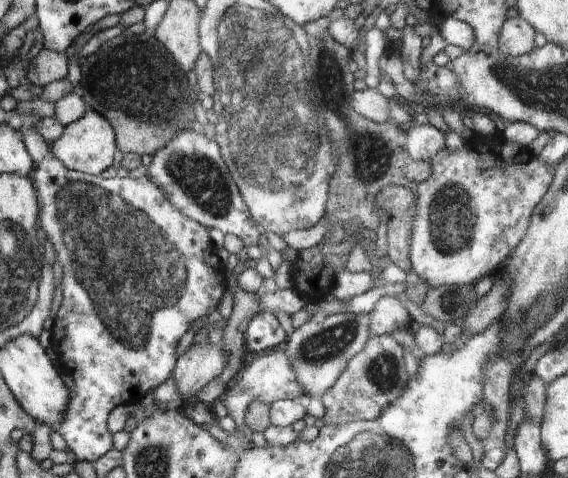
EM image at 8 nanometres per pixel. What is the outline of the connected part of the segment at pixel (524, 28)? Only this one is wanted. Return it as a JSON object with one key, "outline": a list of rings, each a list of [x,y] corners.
{"outline":[[[522,17],[504,21],[499,32],[499,49],[508,56],[522,56],[535,49],[534,27]]]}

